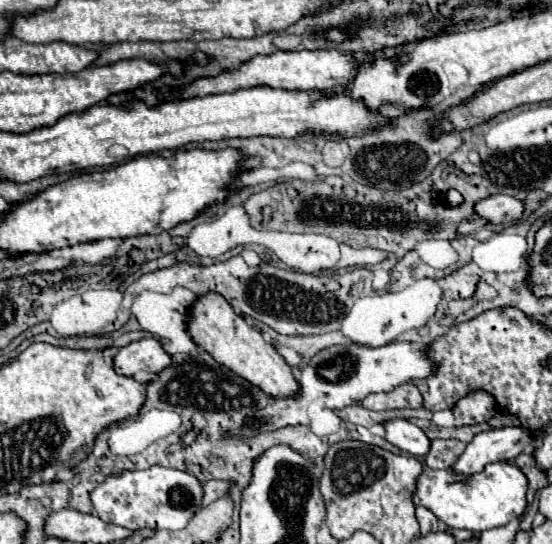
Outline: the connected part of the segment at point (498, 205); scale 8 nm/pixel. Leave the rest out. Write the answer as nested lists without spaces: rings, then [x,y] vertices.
[[[494,194],[474,204],[474,212],[492,224],[510,224],[522,216],[522,210],[522,200],[506,194]]]

